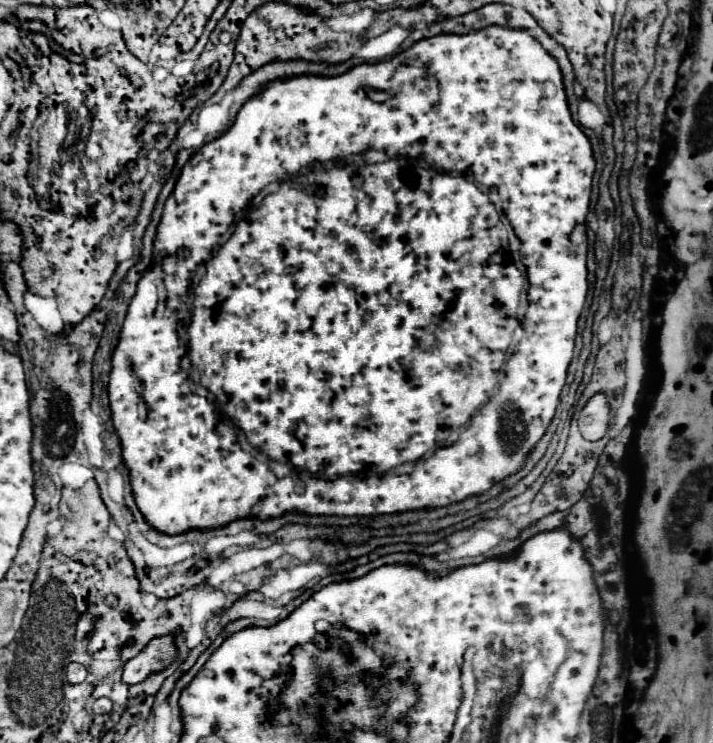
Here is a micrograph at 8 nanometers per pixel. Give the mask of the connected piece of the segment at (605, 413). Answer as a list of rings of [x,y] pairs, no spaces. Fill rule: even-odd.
[[[598,392],[582,408],[578,416],[578,428],[586,440],[600,440],[608,430],[608,422],[610,422],[608,396]]]

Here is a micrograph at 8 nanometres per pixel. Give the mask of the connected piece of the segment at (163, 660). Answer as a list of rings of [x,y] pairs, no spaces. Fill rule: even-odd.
[[[172,636],[154,638],[136,658],[126,662],[126,666],[123,667],[122,679],[124,682],[130,682],[130,684],[138,684],[148,674],[166,668],[176,658],[176,654],[178,654],[178,650],[172,644]]]

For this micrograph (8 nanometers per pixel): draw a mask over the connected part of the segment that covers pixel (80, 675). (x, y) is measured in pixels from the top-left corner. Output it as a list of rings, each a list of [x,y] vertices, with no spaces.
[[[70,664],[70,666],[66,668],[66,678],[68,678],[70,684],[80,684],[80,682],[84,682],[87,673],[87,669],[84,668],[82,664]]]

